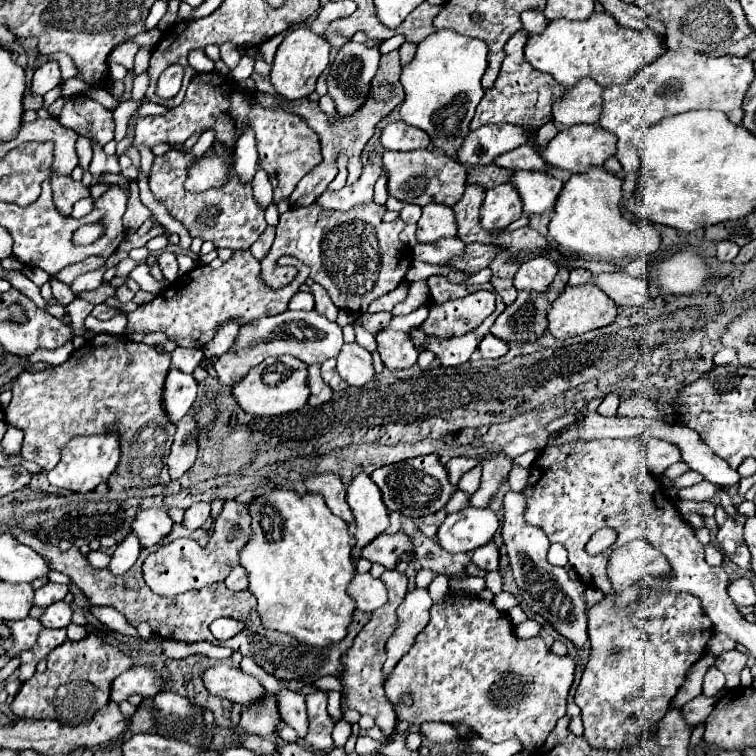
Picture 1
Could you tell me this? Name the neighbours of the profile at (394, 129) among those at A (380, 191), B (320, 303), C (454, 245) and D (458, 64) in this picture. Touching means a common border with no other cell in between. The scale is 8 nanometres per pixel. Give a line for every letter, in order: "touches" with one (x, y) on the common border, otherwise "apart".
A: apart
B: apart
C: apart
D: touches (418, 128)

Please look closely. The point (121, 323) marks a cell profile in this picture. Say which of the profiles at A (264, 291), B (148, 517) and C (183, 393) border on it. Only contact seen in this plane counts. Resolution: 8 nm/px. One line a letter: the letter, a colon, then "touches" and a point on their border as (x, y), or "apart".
A: touches (127, 324)
B: apart
C: apart

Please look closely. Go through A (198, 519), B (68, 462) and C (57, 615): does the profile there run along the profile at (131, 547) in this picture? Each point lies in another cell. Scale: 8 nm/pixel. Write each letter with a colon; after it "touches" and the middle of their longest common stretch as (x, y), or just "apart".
A: apart
B: apart
C: apart

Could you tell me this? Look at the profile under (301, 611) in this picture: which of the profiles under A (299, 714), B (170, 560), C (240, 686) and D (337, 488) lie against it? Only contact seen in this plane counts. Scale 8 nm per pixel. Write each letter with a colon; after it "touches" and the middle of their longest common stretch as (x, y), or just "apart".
A: apart
B: touches (250, 533)
C: apart
D: touches (329, 508)

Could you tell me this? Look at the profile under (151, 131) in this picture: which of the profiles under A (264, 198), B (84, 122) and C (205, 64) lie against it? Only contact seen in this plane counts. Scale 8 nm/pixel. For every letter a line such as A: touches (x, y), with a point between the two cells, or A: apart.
A: touches (269, 181)
B: apart
C: touches (205, 72)

